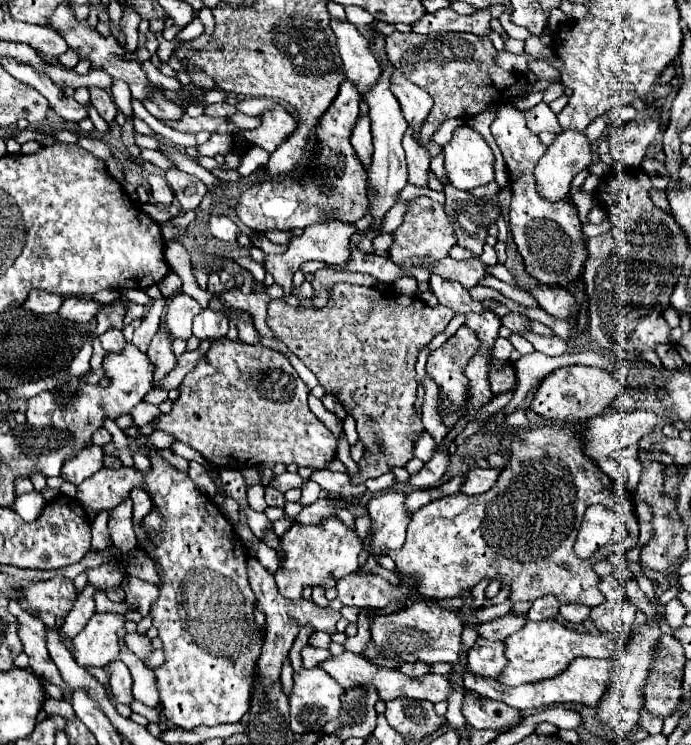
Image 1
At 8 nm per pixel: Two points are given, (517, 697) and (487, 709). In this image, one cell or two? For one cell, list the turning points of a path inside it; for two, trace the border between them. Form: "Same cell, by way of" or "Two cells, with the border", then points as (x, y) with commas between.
Two cells, with the border (483, 698), (496, 700), (500, 703), (508, 704), (513, 708), (518, 708), (523, 711)

